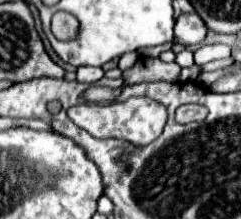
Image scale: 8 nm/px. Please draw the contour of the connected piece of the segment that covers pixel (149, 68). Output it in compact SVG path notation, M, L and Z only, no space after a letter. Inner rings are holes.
M139 57L131 69L123 71L123 83L125 85L137 85L147 81L177 83L179 73L181 67L177 63L163 63L161 59L153 59L153 57Z

